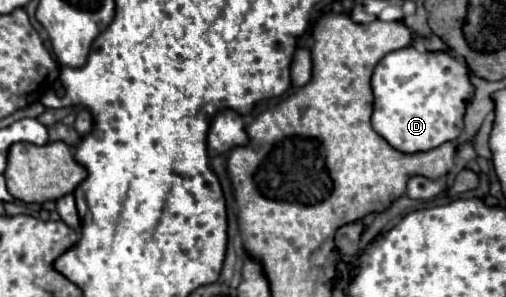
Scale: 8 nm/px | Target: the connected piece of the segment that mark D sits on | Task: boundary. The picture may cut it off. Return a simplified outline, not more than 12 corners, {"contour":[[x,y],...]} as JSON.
{"contour":[[412,45],[372,75],[372,125],[394,149],[456,141],[466,63]]}

